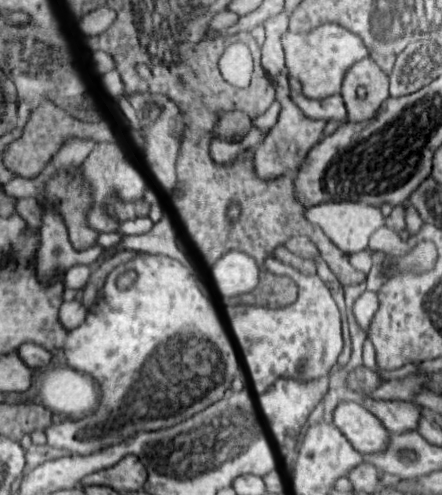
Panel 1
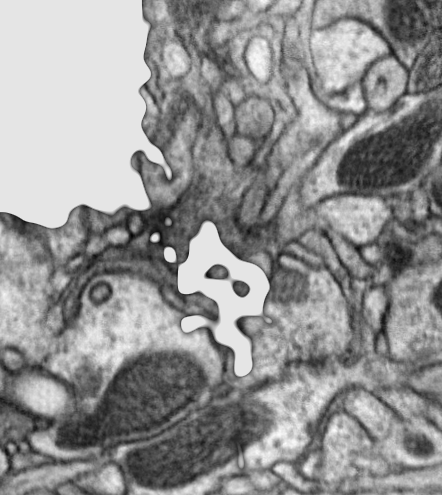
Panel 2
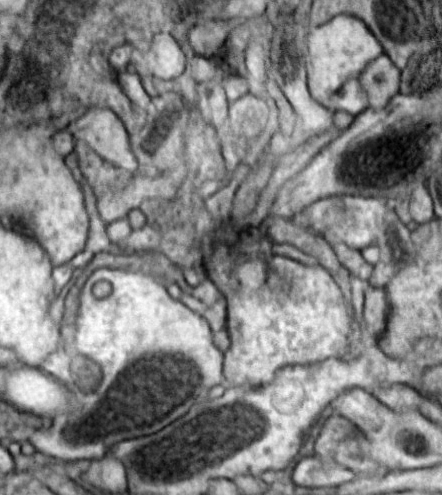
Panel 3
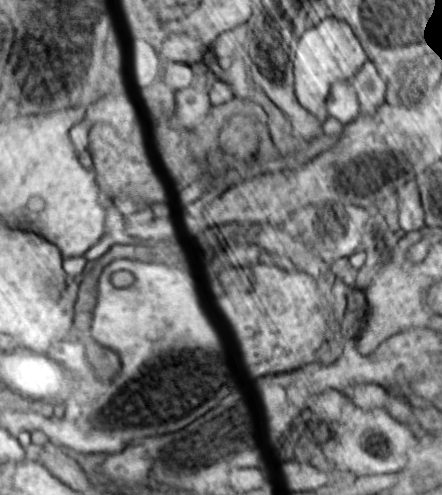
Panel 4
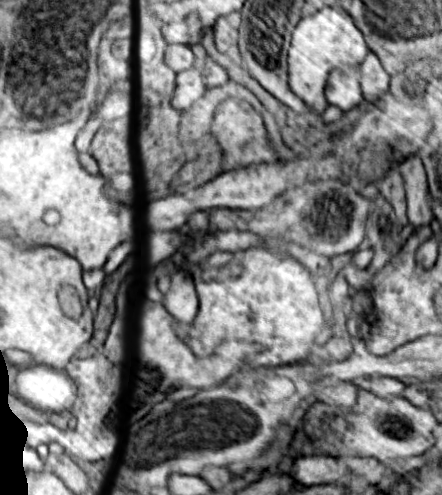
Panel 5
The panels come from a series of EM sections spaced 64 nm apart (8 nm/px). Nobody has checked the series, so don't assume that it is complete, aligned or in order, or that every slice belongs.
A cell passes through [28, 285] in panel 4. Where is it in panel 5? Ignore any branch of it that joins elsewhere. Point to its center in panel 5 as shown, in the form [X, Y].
[13, 305]

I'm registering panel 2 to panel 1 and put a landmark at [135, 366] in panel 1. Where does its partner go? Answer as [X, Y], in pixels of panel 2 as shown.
[110, 378]

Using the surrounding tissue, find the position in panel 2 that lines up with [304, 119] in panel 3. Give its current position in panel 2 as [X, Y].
[309, 119]

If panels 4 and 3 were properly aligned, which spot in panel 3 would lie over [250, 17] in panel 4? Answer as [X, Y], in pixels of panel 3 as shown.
[264, 11]

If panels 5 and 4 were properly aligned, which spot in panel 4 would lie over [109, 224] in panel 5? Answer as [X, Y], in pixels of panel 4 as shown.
[94, 216]

